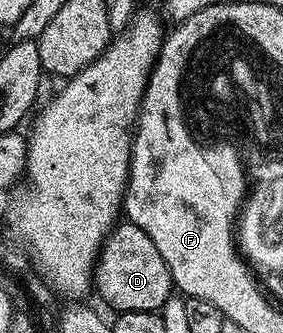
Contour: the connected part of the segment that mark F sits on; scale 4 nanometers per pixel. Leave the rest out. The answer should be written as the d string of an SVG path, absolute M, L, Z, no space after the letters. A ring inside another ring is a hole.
M192 16L188 20L177 23L165 35L162 41L162 50L154 59L154 68L150 71L150 79L146 85L146 91L142 97L142 107L138 113L138 125L134 127L134 142L130 145L130 180L126 183L124 195L124 214L136 228L148 232L148 240L156 244L160 256L164 256L164 264L168 264L170 279L174 281L175 287L186 298L199 298L208 300L208 304L216 304L220 312L248 290L248 278L237 265L235 249L226 241L229 237L228 224L231 222L230 215L233 213L232 193L226 190L214 178L210 166L198 158L198 150L188 146L186 129L184 134L178 134L178 116L166 108L164 94L168 78L164 76L162 62L170 54L170 46L174 46L180 38L180 34L190 28L188 21L192 22Z

